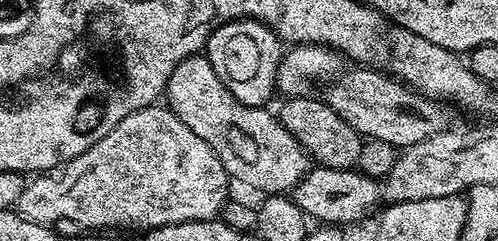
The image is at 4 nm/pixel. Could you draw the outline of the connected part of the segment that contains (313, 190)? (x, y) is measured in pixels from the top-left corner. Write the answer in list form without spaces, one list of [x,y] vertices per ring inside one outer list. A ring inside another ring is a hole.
[[[315,165],[296,185],[293,198],[297,205],[301,205],[308,220],[319,225],[344,225],[365,218],[375,206],[380,206],[381,183],[358,169],[333,169]]]

